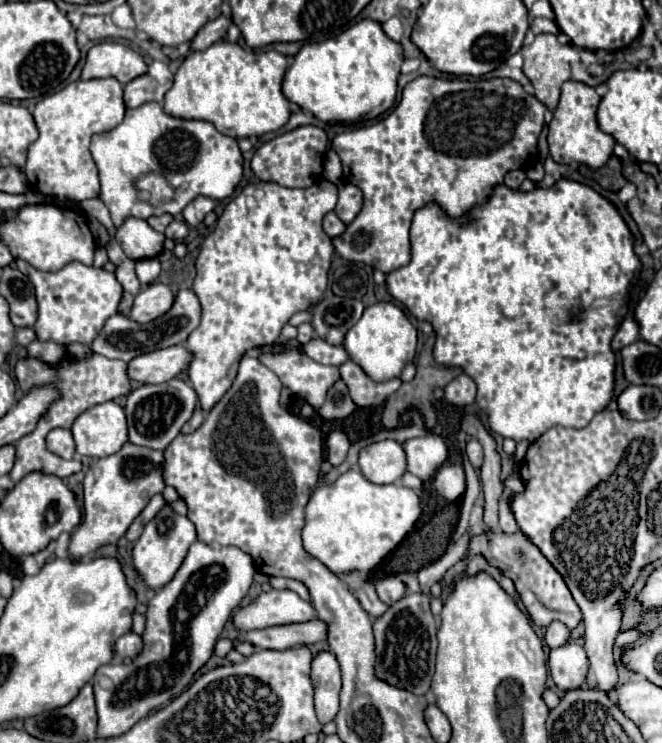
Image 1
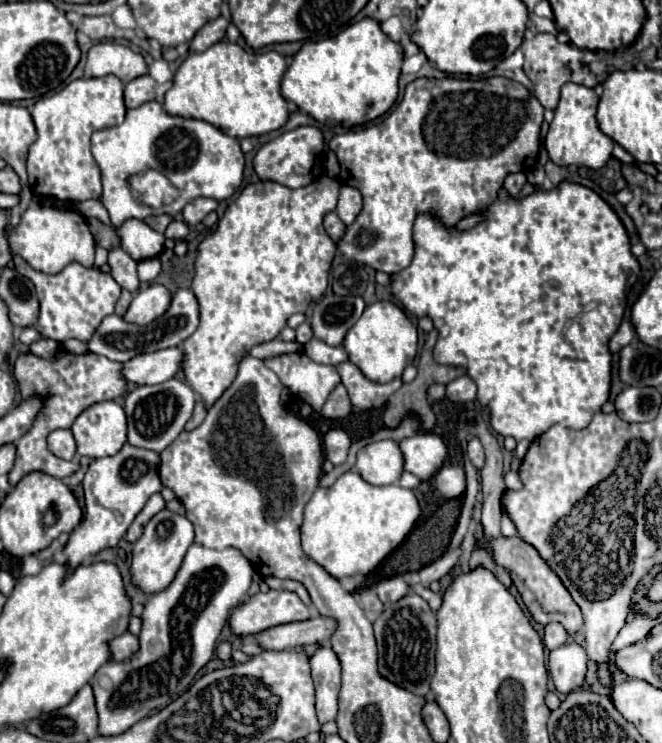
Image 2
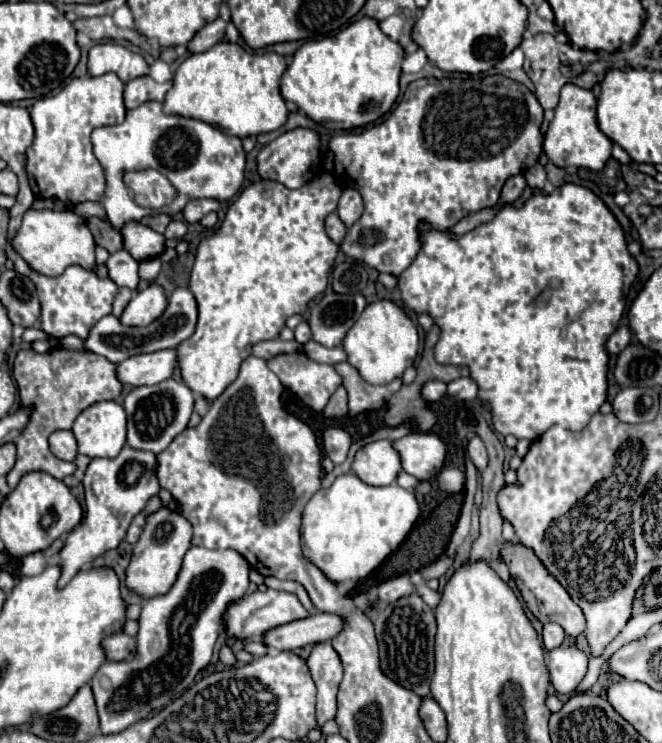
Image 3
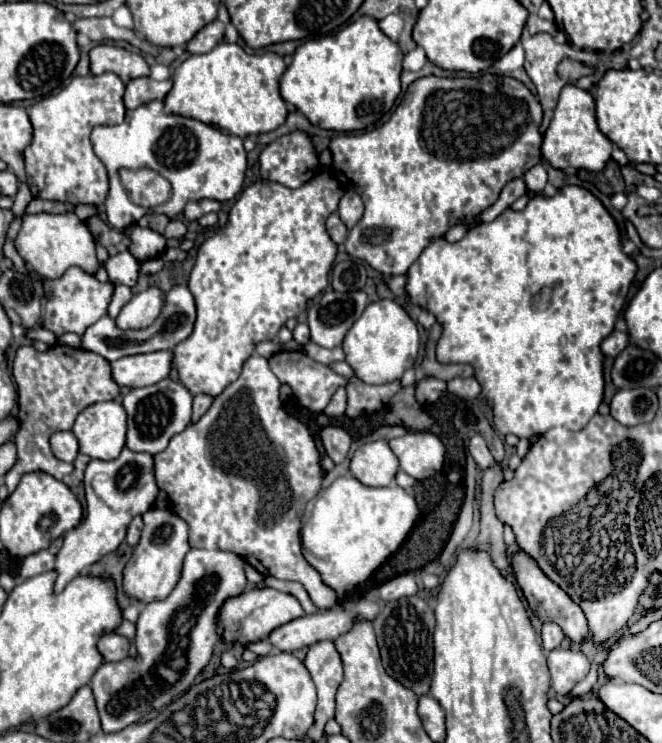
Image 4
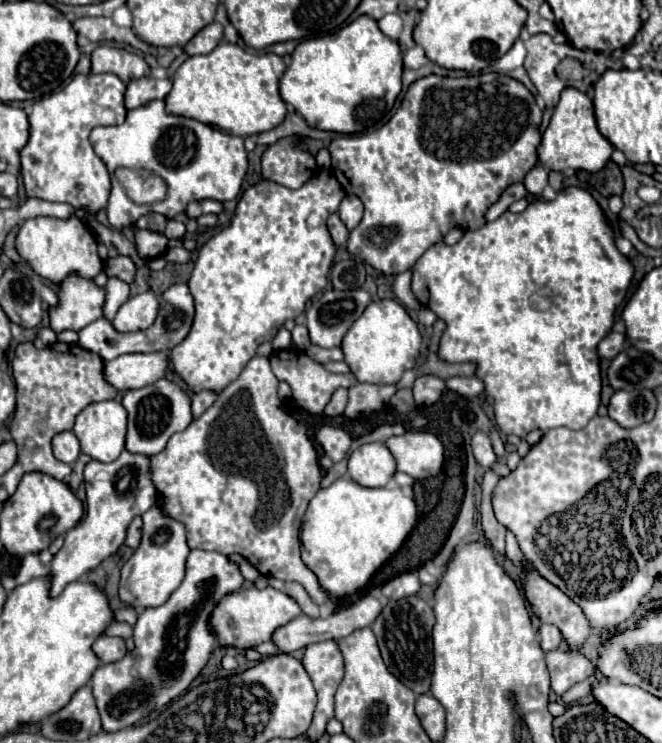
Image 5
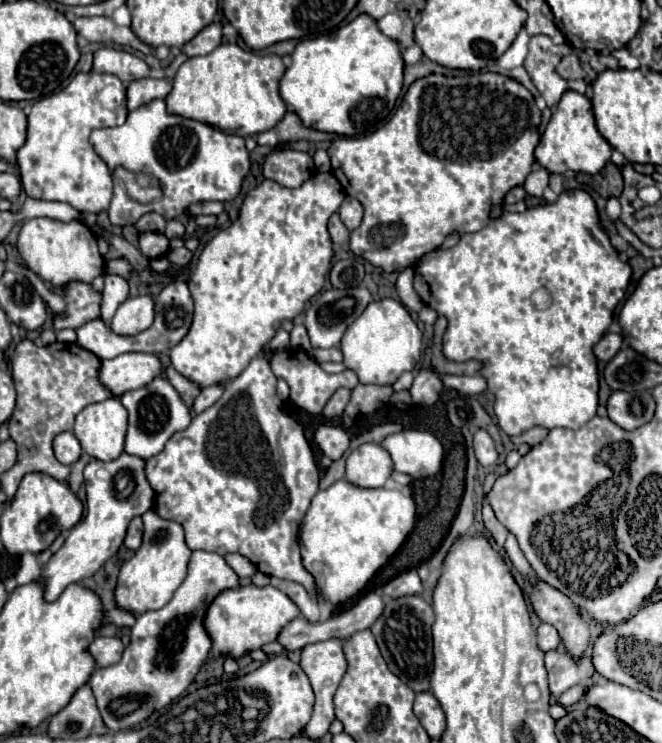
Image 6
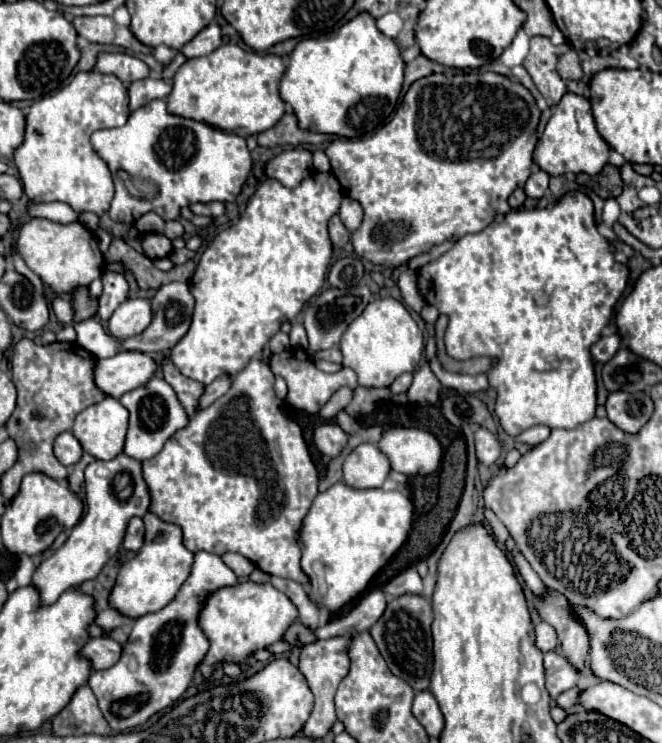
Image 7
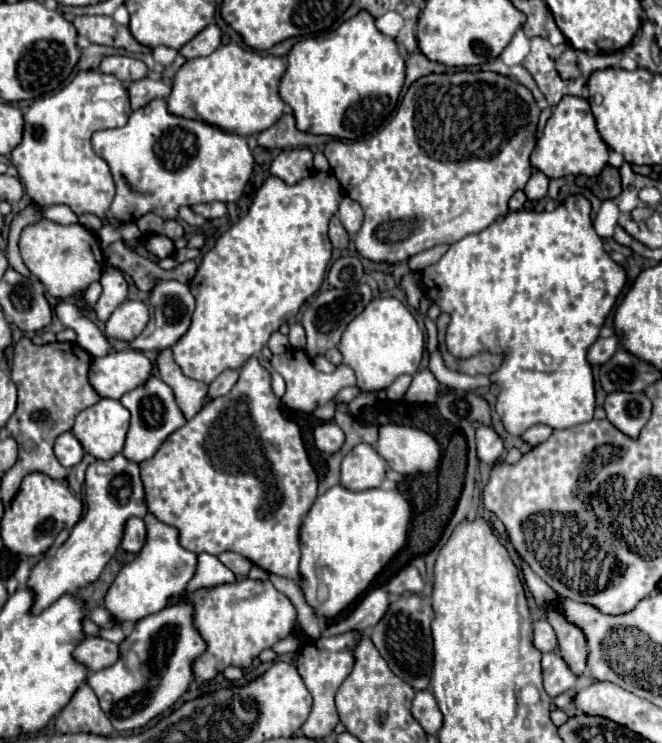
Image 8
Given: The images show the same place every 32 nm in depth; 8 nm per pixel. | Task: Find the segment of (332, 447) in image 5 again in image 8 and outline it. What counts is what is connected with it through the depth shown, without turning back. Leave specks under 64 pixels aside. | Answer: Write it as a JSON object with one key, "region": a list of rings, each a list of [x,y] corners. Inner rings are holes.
{"region":[[[324,422],[314,430],[314,442],[318,450],[334,454],[344,444],[344,432],[334,422]]]}

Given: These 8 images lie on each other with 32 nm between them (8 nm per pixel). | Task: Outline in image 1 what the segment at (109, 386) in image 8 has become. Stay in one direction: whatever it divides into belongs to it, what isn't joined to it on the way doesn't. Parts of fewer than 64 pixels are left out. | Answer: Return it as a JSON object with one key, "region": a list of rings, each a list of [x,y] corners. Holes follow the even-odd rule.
{"region":[[[170,346],[156,352],[140,354],[128,362],[128,378],[140,384],[160,384],[172,380],[178,372],[186,370],[192,354],[182,346]]]}

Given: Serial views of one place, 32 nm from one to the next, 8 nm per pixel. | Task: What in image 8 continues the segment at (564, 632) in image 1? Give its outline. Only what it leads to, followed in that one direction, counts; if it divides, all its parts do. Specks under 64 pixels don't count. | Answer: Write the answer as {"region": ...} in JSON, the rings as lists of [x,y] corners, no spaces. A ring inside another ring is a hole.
{"region":[[[540,618],[538,622],[534,622],[534,646],[540,652],[554,652],[558,648],[556,634],[546,618]]]}

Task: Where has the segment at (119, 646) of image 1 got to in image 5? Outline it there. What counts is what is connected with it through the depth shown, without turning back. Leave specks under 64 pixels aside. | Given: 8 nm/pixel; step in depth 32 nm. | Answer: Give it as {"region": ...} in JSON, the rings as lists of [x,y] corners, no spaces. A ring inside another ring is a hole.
{"region":[[[100,636],[100,638],[92,644],[92,650],[94,650],[96,656],[100,658],[100,664],[112,664],[112,662],[120,660],[120,656],[124,656],[126,644],[124,644],[122,638]]]}

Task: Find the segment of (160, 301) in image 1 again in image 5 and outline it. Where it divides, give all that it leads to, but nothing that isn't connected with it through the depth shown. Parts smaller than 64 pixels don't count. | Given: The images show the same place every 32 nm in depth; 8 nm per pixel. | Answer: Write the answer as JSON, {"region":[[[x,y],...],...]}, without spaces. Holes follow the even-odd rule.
{"region":[[[144,292],[128,302],[124,302],[112,320],[112,326],[118,332],[138,332],[146,330],[158,312],[158,296],[154,292]]]}

